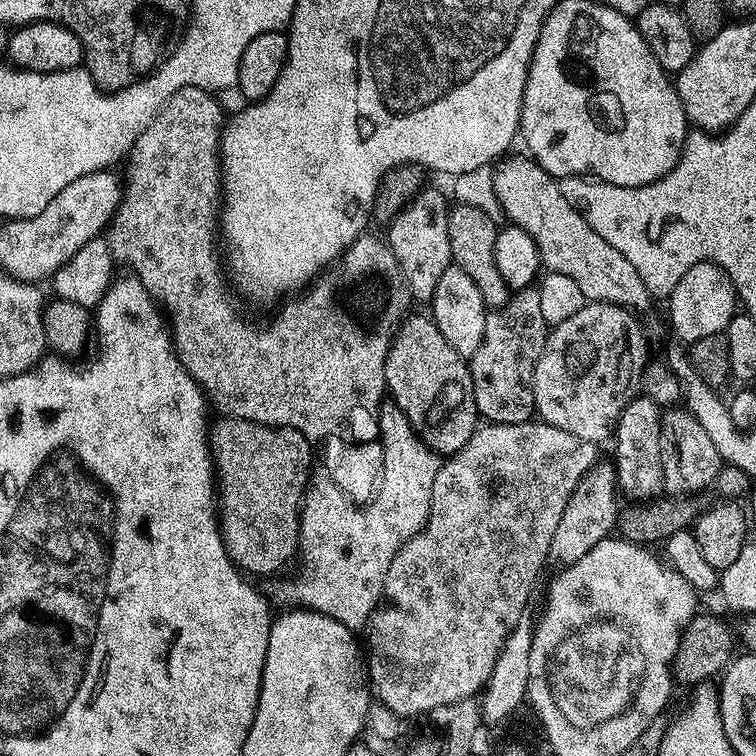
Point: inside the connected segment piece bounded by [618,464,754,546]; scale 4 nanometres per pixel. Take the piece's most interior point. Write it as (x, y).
(646, 523)

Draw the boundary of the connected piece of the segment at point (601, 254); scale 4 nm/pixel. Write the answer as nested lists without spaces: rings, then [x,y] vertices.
[[[527,155],[511,156],[494,172],[497,200],[503,215],[508,215],[507,219],[511,223],[526,230],[526,234],[534,238],[540,251],[541,265],[549,272],[574,278],[574,283],[578,285],[578,290],[582,290],[585,301],[617,304],[629,310],[650,307],[654,303],[654,297],[646,282],[642,282],[638,270],[634,270],[634,266],[630,266],[624,255],[618,254],[618,250],[614,250],[614,246],[610,246],[610,242],[606,242],[602,234],[598,234],[588,225],[583,212],[562,194],[560,180],[551,176],[544,167]]]

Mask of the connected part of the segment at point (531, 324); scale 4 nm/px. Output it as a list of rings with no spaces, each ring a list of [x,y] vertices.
[[[536,286],[513,291],[501,308],[488,313],[486,334],[482,338],[482,346],[478,346],[478,350],[474,350],[474,354],[470,358],[476,411],[485,421],[493,424],[526,424],[533,419],[536,412],[532,379],[550,331],[546,318],[542,318],[539,293],[540,289]]]

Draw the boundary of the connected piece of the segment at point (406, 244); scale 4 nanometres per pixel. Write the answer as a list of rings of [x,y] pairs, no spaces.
[[[425,186],[420,193],[398,213],[386,228],[388,245],[394,250],[394,258],[402,266],[413,297],[417,301],[431,301],[434,288],[442,274],[453,264],[450,250],[450,203],[436,188]]]

